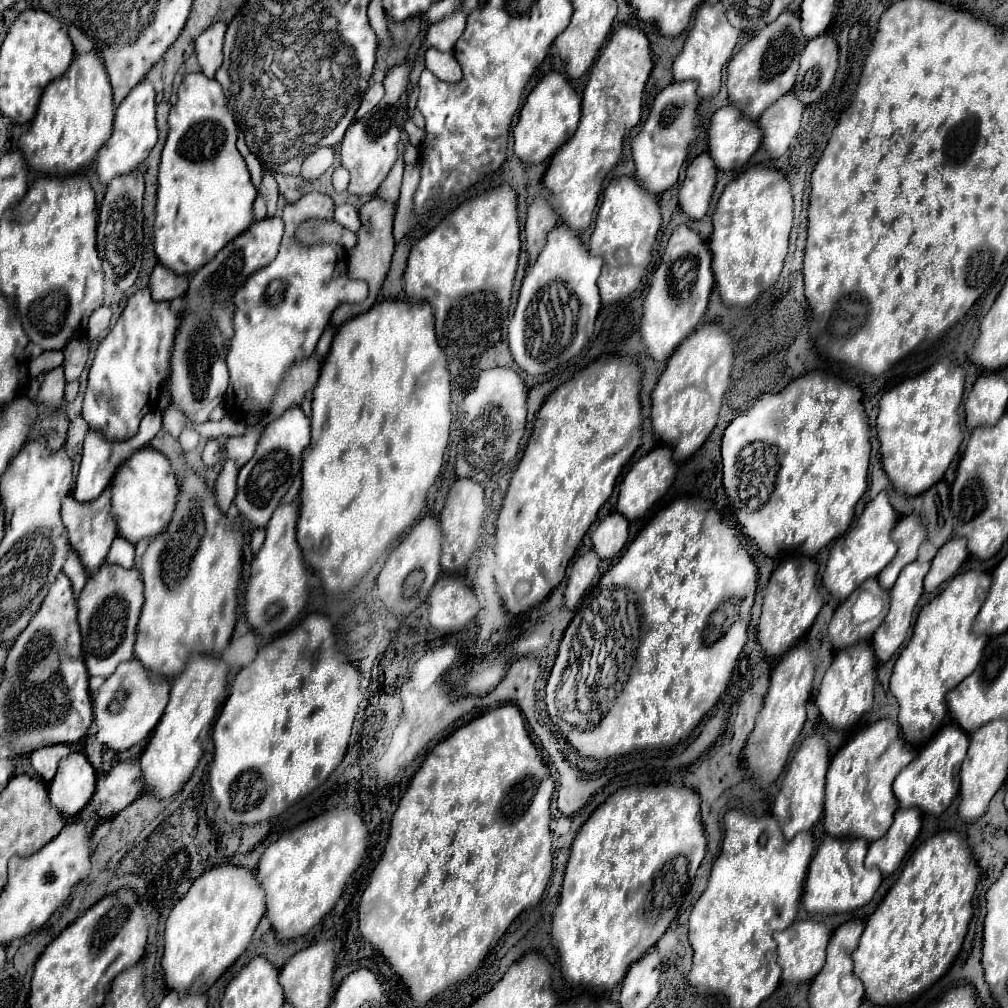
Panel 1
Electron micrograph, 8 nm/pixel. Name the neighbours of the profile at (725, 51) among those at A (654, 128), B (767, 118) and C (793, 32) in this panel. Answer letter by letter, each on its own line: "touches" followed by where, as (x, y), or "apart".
A: touches (695, 83)
B: apart
C: touches (731, 56)

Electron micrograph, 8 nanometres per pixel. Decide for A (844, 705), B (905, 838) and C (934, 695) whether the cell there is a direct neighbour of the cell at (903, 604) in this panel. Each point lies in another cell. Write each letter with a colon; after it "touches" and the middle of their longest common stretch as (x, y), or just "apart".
A: touches (874, 652)
B: apart
C: touches (906, 640)

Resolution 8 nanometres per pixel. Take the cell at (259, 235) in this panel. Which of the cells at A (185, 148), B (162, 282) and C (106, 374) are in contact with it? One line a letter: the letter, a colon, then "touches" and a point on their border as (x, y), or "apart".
A: touches (220, 249)
B: touches (188, 286)
C: touches (172, 351)

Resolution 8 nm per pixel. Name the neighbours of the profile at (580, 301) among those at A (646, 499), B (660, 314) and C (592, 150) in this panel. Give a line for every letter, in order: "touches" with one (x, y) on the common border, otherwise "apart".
A: apart
B: apart
C: touches (570, 227)

